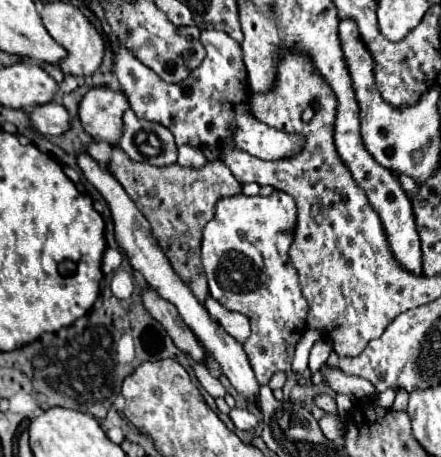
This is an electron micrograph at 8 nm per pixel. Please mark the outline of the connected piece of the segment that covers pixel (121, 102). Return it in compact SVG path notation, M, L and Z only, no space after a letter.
M108 85L102 87L90 87L84 97L78 103L78 117L80 123L84 127L84 131L94 139L94 141L106 141L110 145L116 145L124 133L124 123L122 123L122 115L124 111L130 109L128 97L124 91L120 89L110 89Z

